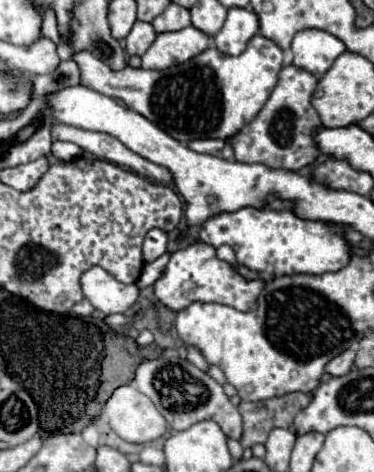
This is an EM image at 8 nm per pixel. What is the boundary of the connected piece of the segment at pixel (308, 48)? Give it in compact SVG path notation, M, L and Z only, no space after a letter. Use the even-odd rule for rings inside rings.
M305 29L293 37L291 49L295 53L295 67L323 77L323 73L333 65L333 61L345 51L345 45L331 33L319 29Z

